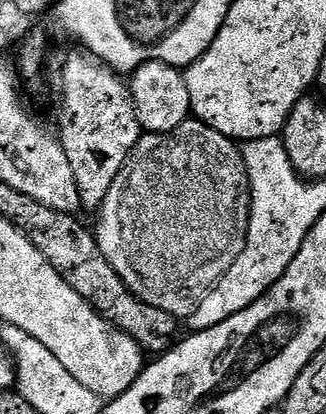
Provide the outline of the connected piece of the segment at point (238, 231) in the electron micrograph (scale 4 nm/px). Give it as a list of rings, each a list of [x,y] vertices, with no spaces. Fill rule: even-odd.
[[[193,117],[185,119],[181,125],[171,131],[143,134],[134,146],[134,152],[124,161],[120,173],[116,173],[116,181],[112,181],[106,188],[106,195],[102,199],[102,208],[96,212],[96,219],[98,219],[96,238],[100,249],[104,253],[104,257],[108,257],[112,269],[116,269],[116,273],[122,278],[126,288],[136,297],[140,297],[140,301],[144,301],[156,309],[164,309],[164,313],[172,313],[175,319],[189,320],[204,296],[222,280],[224,273],[228,273],[228,269],[232,269],[232,265],[236,261],[236,257],[240,257],[248,237],[250,182],[239,144],[235,140],[229,139],[224,133],[212,129],[207,123],[201,123],[200,120]]]

